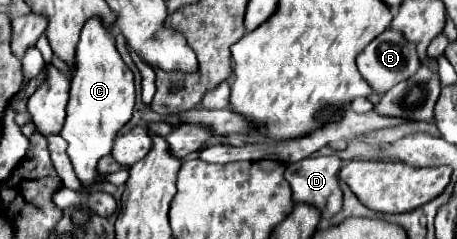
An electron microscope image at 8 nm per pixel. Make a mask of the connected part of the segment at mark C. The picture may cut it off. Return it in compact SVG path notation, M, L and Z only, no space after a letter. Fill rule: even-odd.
M93 17L81 31L81 41L77 45L77 69L71 79L67 103L67 117L59 133L67 141L67 155L83 187L93 187L97 183L97 163L101 157L111 153L117 133L131 119L133 105L133 73L117 53L115 37L111 35L111 31L107 31L101 21Z

